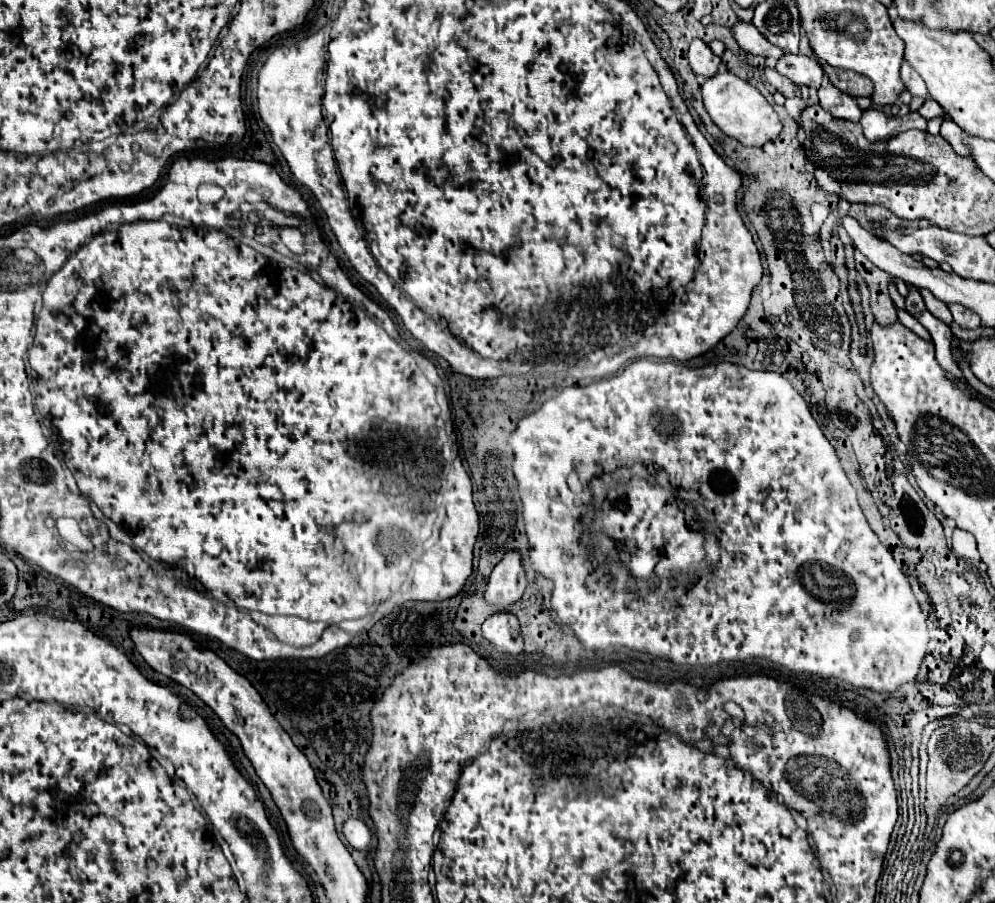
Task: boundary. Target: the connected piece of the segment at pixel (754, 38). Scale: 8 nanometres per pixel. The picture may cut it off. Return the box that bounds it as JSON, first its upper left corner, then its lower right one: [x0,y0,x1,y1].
[733,20,783,58]

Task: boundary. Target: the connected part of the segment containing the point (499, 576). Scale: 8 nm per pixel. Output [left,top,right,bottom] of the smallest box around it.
[485,550,527,608]

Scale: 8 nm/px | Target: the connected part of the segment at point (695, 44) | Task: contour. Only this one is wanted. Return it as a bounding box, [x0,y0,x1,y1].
[687,40,721,78]

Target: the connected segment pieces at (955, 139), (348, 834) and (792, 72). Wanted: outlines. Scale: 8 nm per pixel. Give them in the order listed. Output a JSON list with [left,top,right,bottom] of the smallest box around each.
[[941,120,971,156],[343,818,371,850],[775,54,823,88]]

